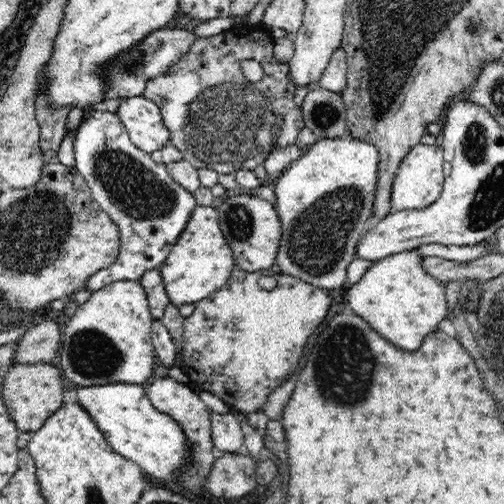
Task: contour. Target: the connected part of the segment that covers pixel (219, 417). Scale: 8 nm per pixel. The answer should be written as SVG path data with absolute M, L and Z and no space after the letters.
M210 410L211 441L213 446L226 453L243 451L243 430L237 418L228 413L218 413Z

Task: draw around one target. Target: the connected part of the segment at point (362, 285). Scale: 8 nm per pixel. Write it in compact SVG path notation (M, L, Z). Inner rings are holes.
M418 249L405 251L375 261L358 282L348 290L348 302L354 313L366 319L380 335L384 335L394 345L408 351L416 350L423 338L438 329L438 322L447 316L448 300L445 284L428 273L425 268L425 257Z

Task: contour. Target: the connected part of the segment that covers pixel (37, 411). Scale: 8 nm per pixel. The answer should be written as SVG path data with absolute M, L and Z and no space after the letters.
M16 361L5 368L1 376L3 378L1 382L2 398L8 413L16 421L19 432L33 433L38 430L63 403L62 376L60 370L52 363L20 363L20 361Z

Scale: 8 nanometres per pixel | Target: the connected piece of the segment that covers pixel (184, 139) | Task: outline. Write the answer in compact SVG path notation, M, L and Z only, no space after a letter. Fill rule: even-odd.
M262 22L234 25L214 38L195 41L174 66L148 81L143 96L160 107L169 142L182 153L186 162L197 169L215 170L219 175L252 171L278 148L299 144L298 133L305 127L303 112L292 100L296 88L288 75L290 67L276 59L275 42L271 30ZM244 60L259 62L264 71L261 80L251 82L246 79L240 65Z

